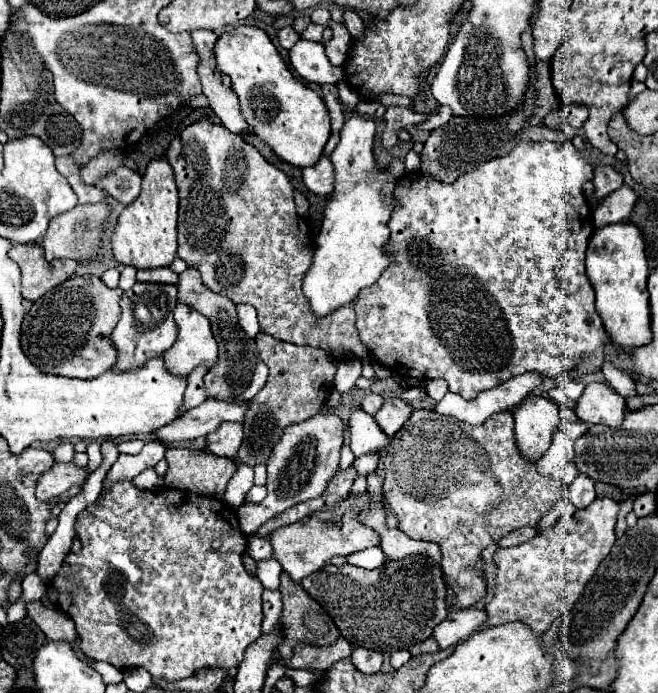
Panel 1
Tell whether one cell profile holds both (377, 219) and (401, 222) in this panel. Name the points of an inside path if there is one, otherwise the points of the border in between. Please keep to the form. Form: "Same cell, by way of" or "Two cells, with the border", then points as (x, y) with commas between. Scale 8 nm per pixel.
Two cells, with the border (394, 261), (394, 256), (387, 250), (387, 246), (389, 245), (391, 235), (389, 222), (394, 209), (399, 204), (399, 199), (394, 195), (399, 182)

